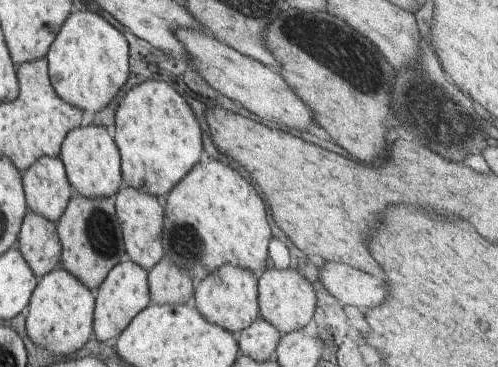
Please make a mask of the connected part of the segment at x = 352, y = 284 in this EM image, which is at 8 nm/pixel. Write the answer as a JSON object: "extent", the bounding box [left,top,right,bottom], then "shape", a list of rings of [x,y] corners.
{"extent":[320,262,385,310],"shape":[[[325,262],[320,269],[321,284],[342,306],[371,310],[385,300],[385,284],[371,274],[341,262]]]}

